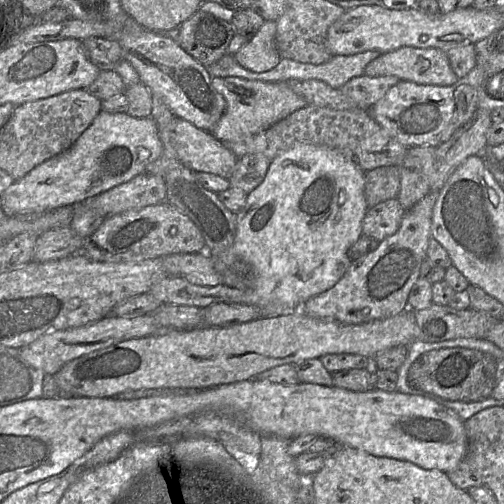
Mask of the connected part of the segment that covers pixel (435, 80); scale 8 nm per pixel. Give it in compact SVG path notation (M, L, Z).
M402 47L386 52L366 66L365 75L396 76L400 81L435 86L451 86L458 80L446 51L435 48Z

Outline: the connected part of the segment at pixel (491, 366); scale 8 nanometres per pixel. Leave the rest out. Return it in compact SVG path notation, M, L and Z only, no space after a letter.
M463 347L431 350L409 367L407 383L449 401L479 402L491 397L496 385L497 359L487 353Z

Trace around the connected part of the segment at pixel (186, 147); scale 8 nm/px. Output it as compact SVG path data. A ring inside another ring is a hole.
M175 116L175 149L178 159L194 172L206 172L229 179L238 158L210 131Z

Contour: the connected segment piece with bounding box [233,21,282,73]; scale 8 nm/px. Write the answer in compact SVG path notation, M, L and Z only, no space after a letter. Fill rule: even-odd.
M265 21L248 44L233 55L239 65L258 73L275 68L282 58L275 44L276 30L275 21Z

